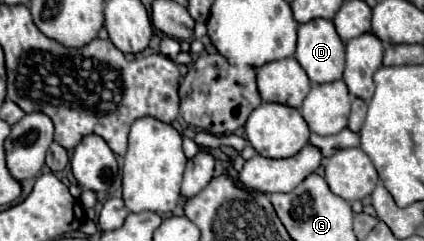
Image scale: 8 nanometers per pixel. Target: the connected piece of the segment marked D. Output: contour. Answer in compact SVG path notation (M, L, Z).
M313 19L299 25L295 59L313 83L341 79L345 67L345 43L337 35L333 21Z

